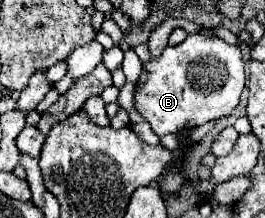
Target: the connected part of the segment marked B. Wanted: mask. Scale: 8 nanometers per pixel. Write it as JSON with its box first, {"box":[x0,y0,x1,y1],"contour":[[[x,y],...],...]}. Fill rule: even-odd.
{"box":[135,34,245,136],"contour":[[[189,34],[185,42],[177,46],[167,46],[159,60],[151,60],[147,64],[147,82],[137,86],[135,94],[135,110],[151,124],[157,136],[165,136],[169,132],[179,132],[185,128],[197,128],[213,118],[223,118],[233,112],[239,104],[239,96],[245,86],[245,62],[241,56],[241,48],[227,44],[219,38],[205,38],[201,34]]]}

